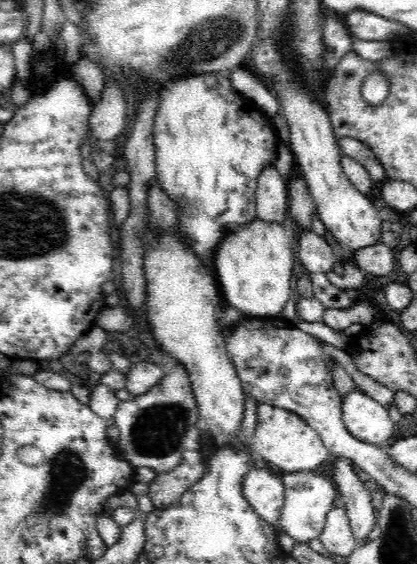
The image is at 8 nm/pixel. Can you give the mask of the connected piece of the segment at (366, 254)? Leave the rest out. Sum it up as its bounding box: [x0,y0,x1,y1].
[353,242,397,277]

